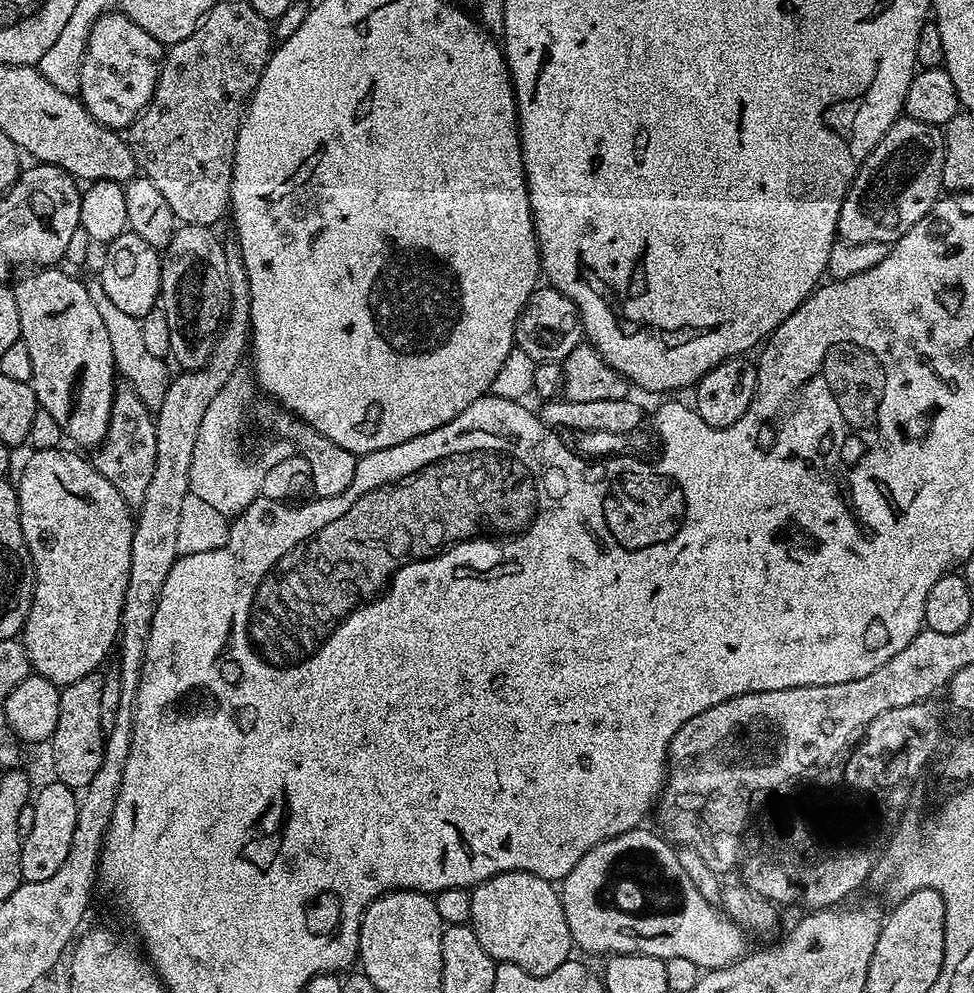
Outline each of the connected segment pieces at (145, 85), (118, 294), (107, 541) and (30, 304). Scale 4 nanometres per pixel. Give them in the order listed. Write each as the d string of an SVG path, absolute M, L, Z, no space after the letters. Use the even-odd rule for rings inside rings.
M119 10L104 13L90 30L88 45L80 63L79 99L85 110L109 130L127 130L152 101L165 45L146 34L130 17ZM121 128L121 129L120 129Z
M131 230L114 238L107 245L104 256L104 269L100 272L99 287L104 289L105 294L122 310L122 314L144 317L152 308L157 307L160 298L160 262L161 253L150 242L138 238Z
M63 447L42 448L33 451L32 457L24 464L24 469L20 472L20 484L16 488L16 498L20 505L20 525L24 535L24 545L28 548L28 553L32 556L31 569L34 573L34 583L32 585L32 605L28 611L28 617L24 623L22 633L22 643L31 671L35 675L46 678L54 682L57 686L65 686L76 683L91 672L97 671L101 666L100 663L108 656L108 651L113 651L120 635L120 616L123 614L124 595L126 594L128 575L131 568L131 540L134 527L134 516L130 511L128 504L120 492L102 478L102 474L96 471L91 463L88 464L75 451L64 452Z
M44 266L37 276L25 284L15 285L16 305L20 319L20 340L30 350L32 379L37 405L54 417L65 437L77 444L75 447L95 450L108 436L108 423L112 418L112 399L118 387L118 373L114 362L114 350L110 346L110 334L106 334L106 322L94 306L89 285L79 284L56 266Z

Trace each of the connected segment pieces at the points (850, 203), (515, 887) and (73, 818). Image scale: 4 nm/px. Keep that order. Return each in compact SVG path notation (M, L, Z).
M895 120L862 162L844 196L836 231L848 244L878 242L893 245L936 204L942 192L944 134L935 124Z
M499 872L471 889L470 927L493 960L513 964L532 976L549 976L573 955L560 893L553 881L529 872Z
M51 782L40 793L35 793L30 804L32 825L27 825L21 846L21 878L23 883L46 882L52 879L66 859L73 841L74 826L78 819L78 805L73 789L62 783Z

